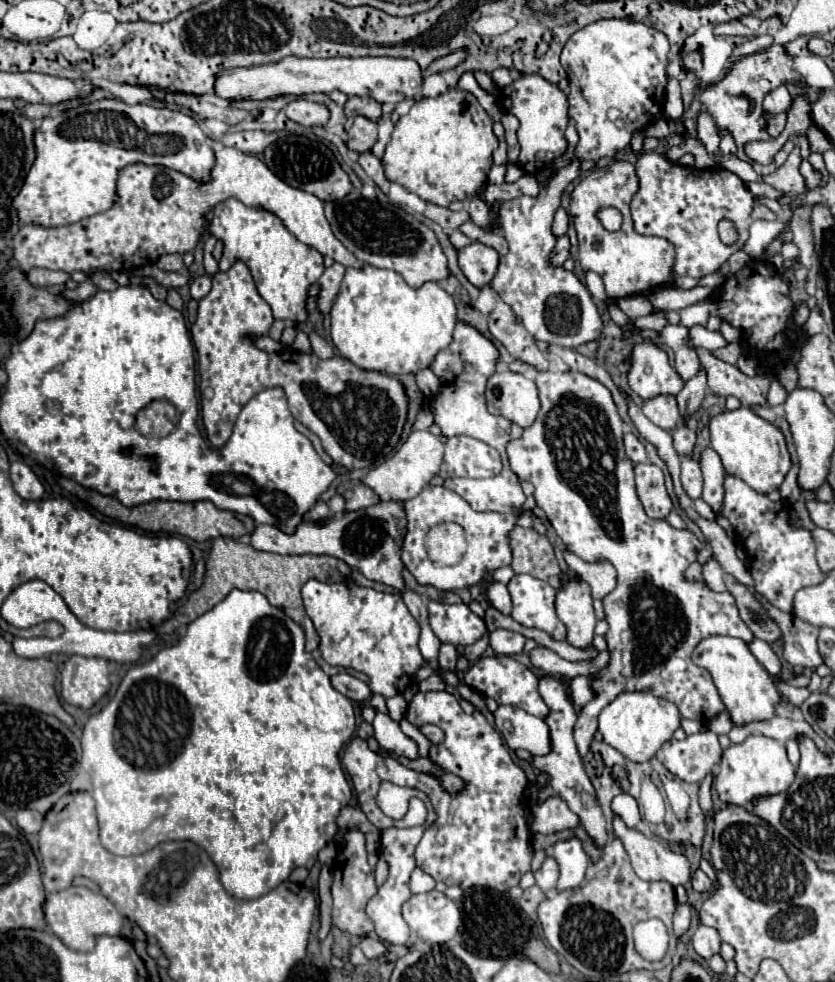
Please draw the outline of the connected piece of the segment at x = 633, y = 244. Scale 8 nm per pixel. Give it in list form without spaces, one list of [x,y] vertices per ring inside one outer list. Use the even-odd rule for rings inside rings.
[[[616,161],[604,169],[594,169],[584,177],[572,191],[570,215],[578,233],[578,259],[584,271],[594,271],[602,277],[606,295],[610,299],[620,299],[634,293],[650,293],[654,287],[672,281],[672,261],[674,245],[662,237],[644,237],[636,233],[630,219],[630,199],[638,189],[636,169],[628,161]],[[604,207],[616,207],[624,221],[614,233],[604,231],[598,211]]]

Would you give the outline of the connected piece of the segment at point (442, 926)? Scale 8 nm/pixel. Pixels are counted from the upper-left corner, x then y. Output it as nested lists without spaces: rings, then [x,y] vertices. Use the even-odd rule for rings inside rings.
[[[436,889],[412,895],[402,907],[402,917],[412,931],[432,943],[450,941],[462,923],[456,903]]]

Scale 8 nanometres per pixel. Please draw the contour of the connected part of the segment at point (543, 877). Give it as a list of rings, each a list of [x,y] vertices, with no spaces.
[[[552,855],[546,857],[546,861],[542,863],[542,867],[534,873],[536,875],[536,885],[542,889],[542,891],[552,891],[556,889],[556,883],[558,883],[558,875],[560,875],[560,869],[558,869],[558,863]]]

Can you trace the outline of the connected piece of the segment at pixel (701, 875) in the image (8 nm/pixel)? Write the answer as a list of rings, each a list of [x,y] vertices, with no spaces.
[[[696,869],[696,873],[692,875],[692,887],[696,889],[696,891],[708,891],[710,889],[710,879],[708,879],[708,875],[702,871],[702,869]]]

